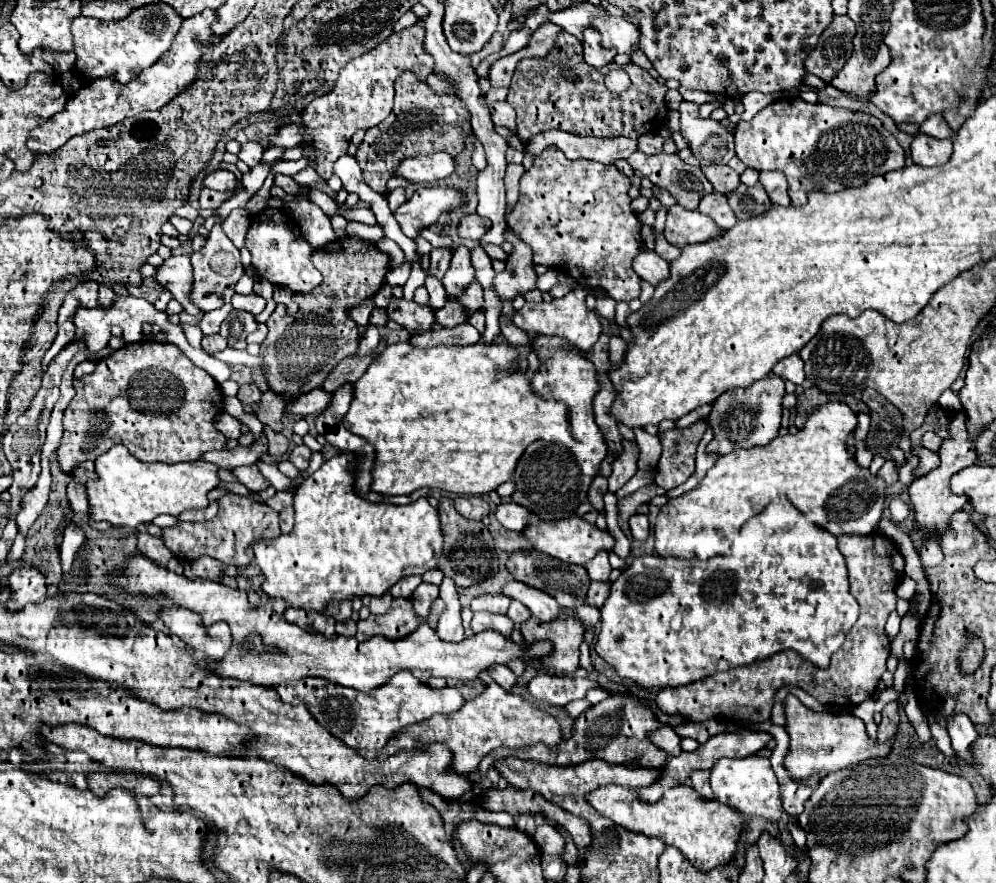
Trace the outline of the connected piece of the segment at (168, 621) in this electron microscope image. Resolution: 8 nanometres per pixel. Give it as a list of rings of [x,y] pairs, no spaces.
[[[182,607],[162,609],[162,621],[174,635],[184,639],[194,651],[206,653],[212,659],[224,657],[226,651],[230,649],[232,635],[230,635],[228,623],[224,623],[224,621],[216,623],[214,627],[210,627],[206,631],[200,615],[188,611],[188,609],[182,609]]]

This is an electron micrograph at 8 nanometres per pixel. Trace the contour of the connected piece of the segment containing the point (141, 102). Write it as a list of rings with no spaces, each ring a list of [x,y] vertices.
[[[202,11],[190,19],[184,19],[172,47],[156,61],[152,67],[142,71],[136,79],[132,79],[126,85],[120,85],[118,81],[106,77],[106,79],[94,79],[86,87],[82,87],[78,93],[70,95],[68,107],[64,111],[56,113],[48,123],[42,123],[40,127],[32,129],[28,135],[28,149],[36,155],[40,153],[52,153],[54,149],[62,147],[70,137],[82,135],[92,129],[102,129],[110,127],[114,123],[120,123],[126,117],[136,117],[144,111],[156,111],[162,105],[166,105],[170,99],[174,99],[186,85],[190,85],[196,79],[196,63],[202,57],[202,49],[196,43],[214,43],[212,41],[212,31],[210,25],[214,21],[214,11]]]

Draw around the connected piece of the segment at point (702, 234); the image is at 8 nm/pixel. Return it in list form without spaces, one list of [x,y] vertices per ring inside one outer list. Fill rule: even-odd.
[[[672,205],[668,209],[664,237],[672,245],[682,247],[688,243],[702,243],[706,239],[720,235],[720,231],[722,229],[700,211],[688,211],[680,205]]]

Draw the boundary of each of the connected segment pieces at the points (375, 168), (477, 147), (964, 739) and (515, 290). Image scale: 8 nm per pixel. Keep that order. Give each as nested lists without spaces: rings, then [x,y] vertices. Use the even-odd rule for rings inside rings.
[[[410,73],[396,79],[394,85],[396,95],[392,113],[382,123],[366,131],[366,137],[356,151],[362,177],[366,185],[376,193],[384,193],[384,185],[404,159],[416,155],[430,155],[436,151],[446,151],[456,157],[462,151],[464,137],[470,135],[468,109],[464,107],[464,103],[460,103],[460,99],[456,99],[456,95],[438,95],[424,81],[418,81]]]
[[[470,135],[470,137],[472,137],[472,141],[474,141],[472,165],[474,165],[476,169],[482,169],[482,167],[486,165],[486,157],[484,157],[484,149],[482,149],[482,143],[480,143],[480,141],[476,141],[476,137],[474,137],[474,135]]]
[[[964,713],[950,715],[946,719],[946,723],[948,723],[948,733],[950,733],[950,739],[952,739],[954,751],[958,753],[958,757],[962,757],[964,761],[970,763],[970,745],[978,737],[978,733],[974,729],[974,723]]]
[[[504,229],[506,241],[514,245],[512,255],[506,261],[506,269],[494,277],[494,289],[500,299],[514,299],[518,293],[524,295],[526,291],[536,287],[536,273],[532,269],[532,249],[510,229]]]

